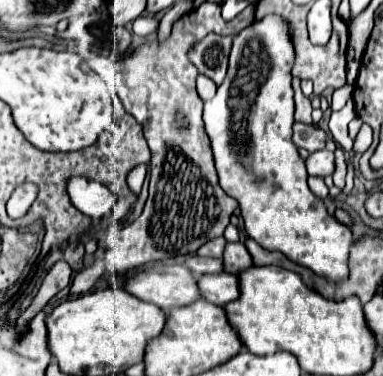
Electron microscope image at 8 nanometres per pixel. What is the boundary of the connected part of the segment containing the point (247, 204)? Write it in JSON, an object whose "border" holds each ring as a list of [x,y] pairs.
{"border":[[[266,16],[260,22],[244,28],[232,44],[230,66],[216,96],[204,102],[204,130],[210,138],[214,166],[220,188],[238,200],[246,234],[266,250],[278,250],[288,260],[314,270],[318,276],[340,282],[348,276],[348,250],[354,244],[352,232],[334,216],[328,214],[324,202],[314,196],[306,184],[306,166],[292,142],[294,98],[290,86],[290,70],[294,64],[294,48],[286,20]]]}

